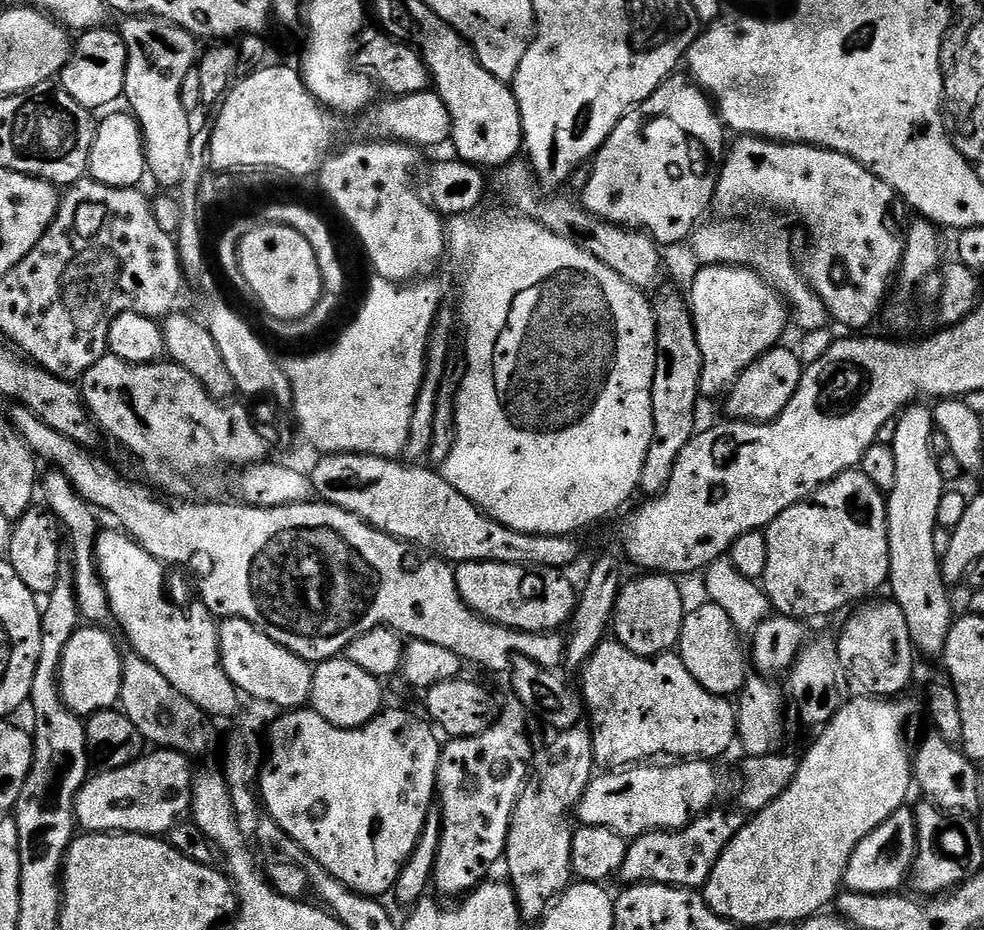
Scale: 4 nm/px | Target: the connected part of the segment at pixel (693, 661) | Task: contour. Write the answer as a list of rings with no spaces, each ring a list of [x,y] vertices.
[[[704,602],[704,605],[693,611],[691,609],[685,615],[683,628],[680,631],[678,654],[691,676],[694,677],[704,689],[710,693],[726,698],[737,695],[741,688],[744,687],[748,676],[744,666],[744,660],[746,664],[746,652],[745,649],[743,652],[739,639],[741,640],[740,633],[735,626],[733,626],[732,619],[726,610],[722,610],[717,604]]]

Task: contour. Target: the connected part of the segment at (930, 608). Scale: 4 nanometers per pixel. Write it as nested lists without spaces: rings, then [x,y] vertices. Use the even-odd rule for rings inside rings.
[[[909,406],[898,417],[898,432],[891,447],[894,450],[894,462],[898,462],[898,475],[892,492],[887,493],[888,502],[888,549],[890,550],[890,570],[888,578],[891,599],[899,606],[909,624],[910,638],[915,645],[915,651],[928,656],[939,657],[946,646],[948,630],[954,623],[952,604],[948,601],[946,581],[942,571],[942,556],[936,552],[936,532],[938,533],[938,502],[942,502],[942,494],[946,485],[942,474],[938,474],[937,456],[930,454],[930,434],[934,427],[934,412],[929,408]]]

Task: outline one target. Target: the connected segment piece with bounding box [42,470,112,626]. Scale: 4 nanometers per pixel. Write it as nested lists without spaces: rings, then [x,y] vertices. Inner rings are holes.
[[[52,470],[48,477],[42,480],[42,496],[45,496],[47,507],[60,521],[66,544],[72,547],[72,577],[76,587],[76,601],[80,607],[80,615],[89,625],[104,626],[112,620],[112,607],[106,594],[106,586],[100,577],[100,571],[96,568],[96,516],[91,504],[88,504],[76,491],[64,473]],[[107,622],[107,623],[106,623]]]

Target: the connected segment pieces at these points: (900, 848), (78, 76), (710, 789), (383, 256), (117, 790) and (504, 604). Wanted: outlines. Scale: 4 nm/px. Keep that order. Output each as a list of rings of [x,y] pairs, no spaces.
[[[905,806],[900,808],[894,814],[890,814],[890,818],[886,818],[886,822],[882,822],[882,826],[878,826],[866,838],[862,838],[862,842],[854,850],[854,854],[850,858],[850,862],[844,871],[843,887],[849,893],[860,893],[861,895],[880,895],[895,893],[897,890],[905,887],[906,881],[909,879],[912,871],[912,861],[916,859],[916,814],[911,807]]]
[[[101,26],[81,31],[77,36],[80,37],[77,40],[75,37],[68,54],[68,61],[64,63],[64,68],[58,77],[59,87],[64,88],[66,94],[74,98],[74,102],[89,110],[104,108],[107,104],[114,103],[116,99],[119,101],[124,95],[128,61],[126,46],[119,31],[112,29],[111,32],[108,26]]]
[[[684,758],[679,762],[644,762],[639,766],[608,770],[603,774],[593,775],[578,805],[579,823],[584,826],[609,828],[625,838],[635,838],[647,832],[687,828],[691,820],[704,815],[715,805],[712,803],[720,792],[720,776],[712,767],[707,760]]]
[[[399,142],[364,143],[368,144],[352,144],[345,152],[329,155],[320,166],[320,184],[356,231],[379,279],[403,285],[427,277],[444,252],[446,256],[446,220],[412,185],[412,167],[421,153],[413,145]]]
[[[152,750],[132,764],[89,775],[76,796],[77,825],[88,834],[134,832],[138,836],[163,837],[192,807],[194,768],[188,763],[185,753]]]
[[[471,560],[455,569],[460,597],[485,620],[518,628],[522,632],[551,632],[569,623],[576,609],[578,592],[572,589],[563,571],[554,568],[527,568],[513,564],[490,564]]]

